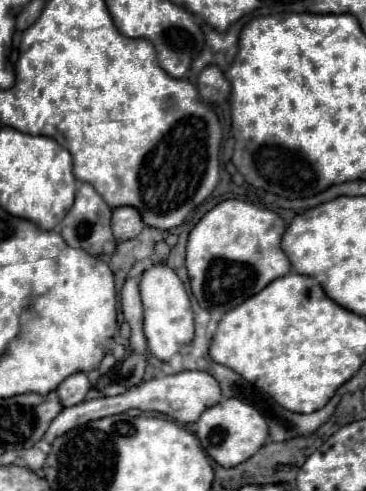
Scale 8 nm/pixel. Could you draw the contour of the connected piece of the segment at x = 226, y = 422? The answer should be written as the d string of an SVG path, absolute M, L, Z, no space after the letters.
M231 397L207 409L197 421L195 433L209 457L213 457L223 467L235 467L247 461L251 455L255 455L263 447L269 435L269 429L267 429L267 419L253 405L237 397Z

